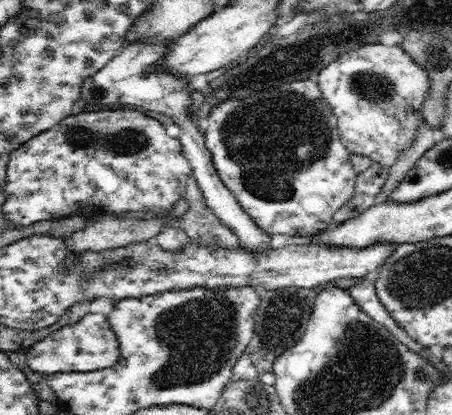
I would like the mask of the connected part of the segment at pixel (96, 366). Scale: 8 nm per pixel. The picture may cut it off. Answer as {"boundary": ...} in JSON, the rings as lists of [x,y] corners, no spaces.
{"boundary":[[[86,313],[74,324],[66,325],[24,351],[26,362],[34,372],[90,372],[114,366],[120,356],[119,342],[107,316]]]}

